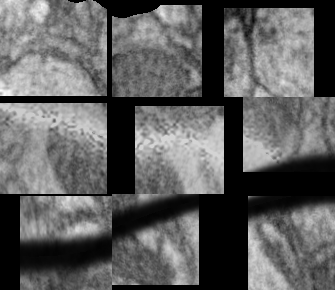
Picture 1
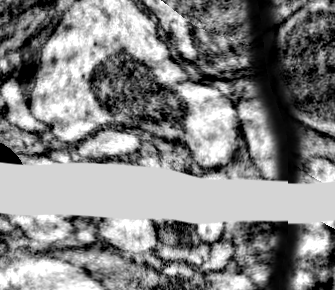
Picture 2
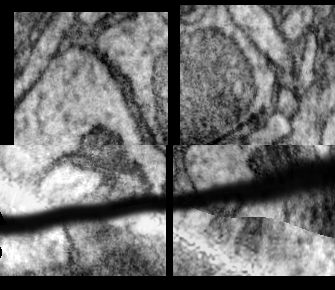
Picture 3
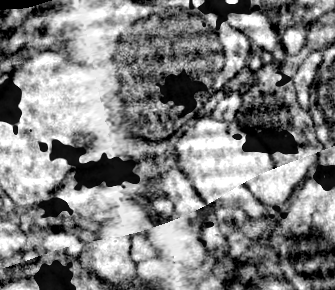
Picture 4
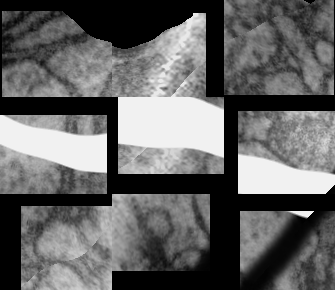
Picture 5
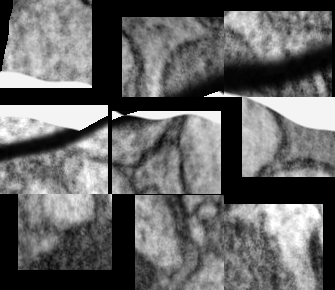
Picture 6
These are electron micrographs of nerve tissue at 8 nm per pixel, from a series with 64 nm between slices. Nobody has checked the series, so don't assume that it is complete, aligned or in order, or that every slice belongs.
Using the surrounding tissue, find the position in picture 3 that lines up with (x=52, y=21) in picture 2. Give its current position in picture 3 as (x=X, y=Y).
(x=23, y=87)

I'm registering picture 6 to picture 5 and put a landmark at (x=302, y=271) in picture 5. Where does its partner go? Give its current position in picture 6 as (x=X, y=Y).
(x=308, y=248)

